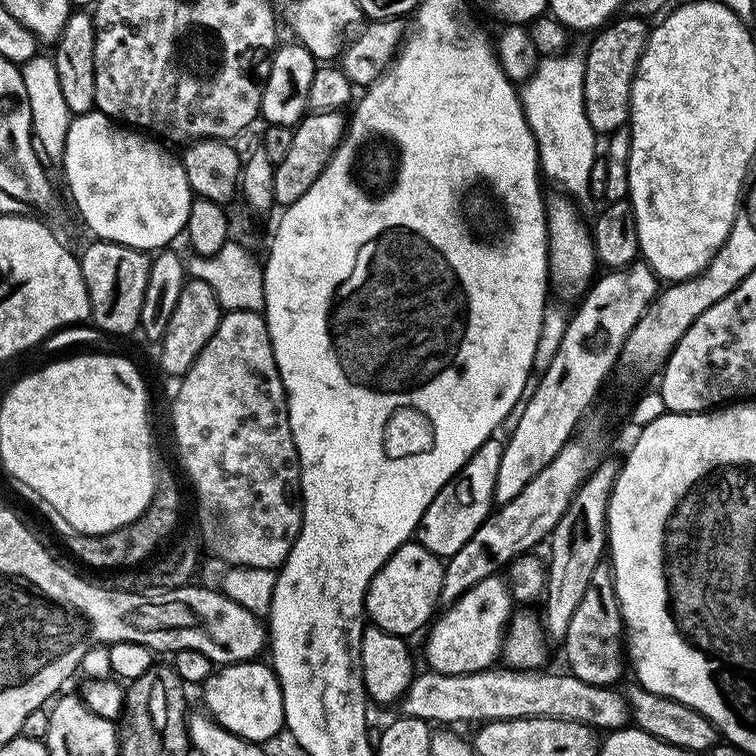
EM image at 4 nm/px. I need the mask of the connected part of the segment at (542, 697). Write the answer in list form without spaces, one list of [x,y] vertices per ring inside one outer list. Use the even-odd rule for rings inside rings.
[[[493,666],[482,672],[471,672],[470,674],[462,674],[461,676],[447,676],[441,672],[433,672],[431,670],[424,670],[424,673],[413,675],[412,685],[408,688],[408,693],[405,694],[404,699],[399,701],[398,708],[399,711],[406,716],[413,716],[419,720],[426,720],[429,722],[435,722],[437,720],[437,725],[440,726],[460,726],[456,724],[468,724],[471,720],[476,720],[475,722],[491,722],[493,720],[525,720],[526,718],[558,718],[559,720],[573,720],[579,724],[587,724],[589,728],[593,730],[615,730],[617,728],[627,728],[630,724],[630,709],[628,706],[627,699],[623,695],[620,696],[615,691],[615,687],[609,686],[603,688],[602,686],[594,686],[590,682],[582,682],[582,678],[573,676],[571,674],[565,674],[563,671],[560,672],[548,672],[549,670],[513,670],[507,666]]]

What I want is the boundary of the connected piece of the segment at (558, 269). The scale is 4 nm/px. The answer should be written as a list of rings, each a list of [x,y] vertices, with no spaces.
[[[555,194],[547,197],[546,215],[548,217],[548,278],[553,289],[564,296],[583,297],[597,275],[598,261],[596,246],[592,241],[589,225],[584,225],[575,203],[567,195]]]

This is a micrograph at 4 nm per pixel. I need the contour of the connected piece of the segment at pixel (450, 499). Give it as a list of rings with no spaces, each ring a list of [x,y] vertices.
[[[496,438],[485,439],[484,443],[476,446],[476,451],[461,463],[460,475],[453,476],[449,484],[444,484],[442,490],[436,492],[436,497],[422,509],[420,523],[414,528],[415,539],[420,545],[436,556],[447,558],[458,554],[458,550],[470,542],[474,530],[478,530],[493,507],[493,482],[498,478],[498,462],[502,462],[503,453],[504,444]]]

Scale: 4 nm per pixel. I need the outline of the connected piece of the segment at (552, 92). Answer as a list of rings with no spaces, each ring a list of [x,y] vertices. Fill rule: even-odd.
[[[572,55],[543,57],[532,77],[519,89],[518,99],[540,155],[541,173],[547,179],[549,176],[561,193],[581,202],[590,196],[590,170],[598,159],[598,133],[586,118],[583,55]]]

